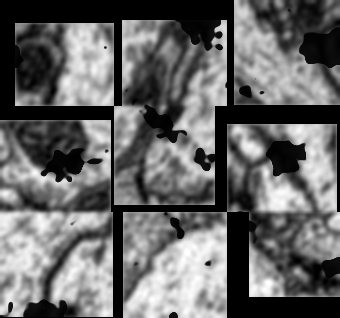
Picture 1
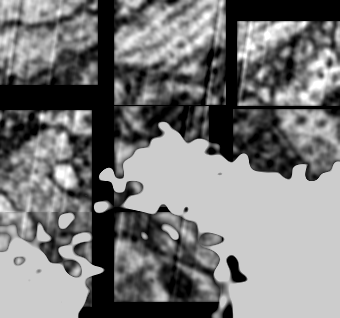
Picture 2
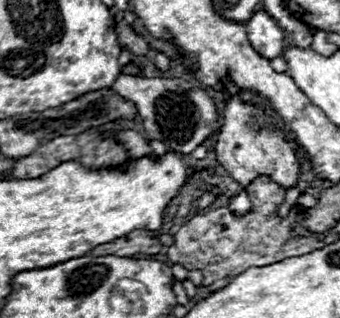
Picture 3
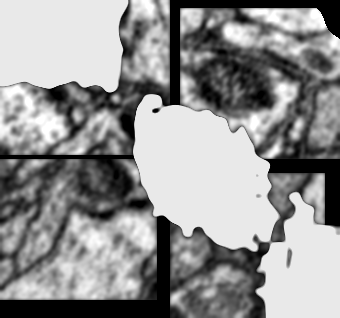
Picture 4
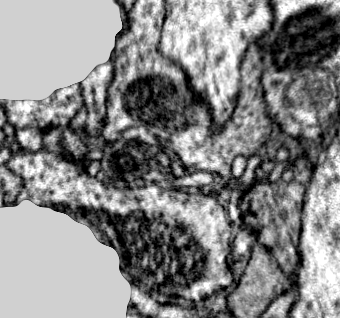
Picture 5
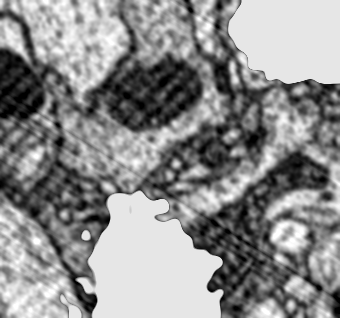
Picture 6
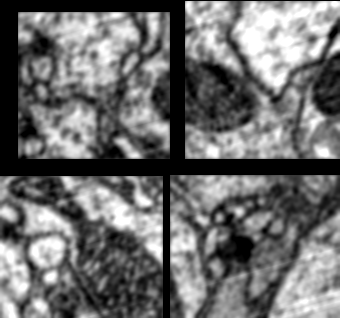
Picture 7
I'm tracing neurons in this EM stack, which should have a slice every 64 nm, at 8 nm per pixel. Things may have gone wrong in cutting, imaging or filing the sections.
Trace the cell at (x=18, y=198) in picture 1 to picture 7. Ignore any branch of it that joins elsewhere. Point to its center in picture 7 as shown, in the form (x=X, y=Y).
(x=41, y=65)

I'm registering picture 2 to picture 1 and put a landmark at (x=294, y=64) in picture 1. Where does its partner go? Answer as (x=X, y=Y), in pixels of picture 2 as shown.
(x=184, y=49)

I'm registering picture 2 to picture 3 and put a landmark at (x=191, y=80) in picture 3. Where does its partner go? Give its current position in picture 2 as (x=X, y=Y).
(x=181, y=77)

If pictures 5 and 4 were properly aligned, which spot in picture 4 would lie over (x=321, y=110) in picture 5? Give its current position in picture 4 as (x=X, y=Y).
(x=236, y=304)

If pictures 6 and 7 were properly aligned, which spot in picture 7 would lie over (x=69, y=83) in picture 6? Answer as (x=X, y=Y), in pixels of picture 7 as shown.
(x=285, y=83)

